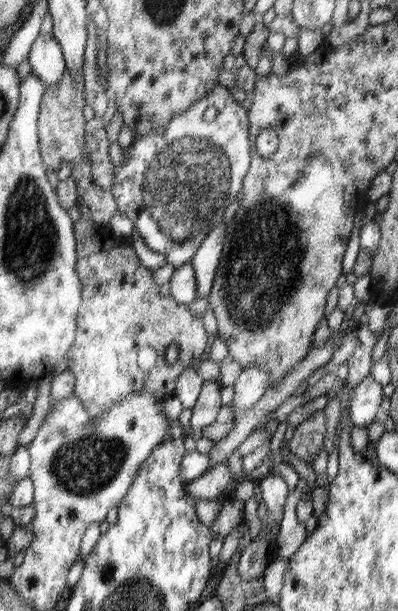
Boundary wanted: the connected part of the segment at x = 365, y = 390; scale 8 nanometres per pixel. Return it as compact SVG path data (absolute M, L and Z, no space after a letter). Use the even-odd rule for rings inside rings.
M368 375L352 390L350 396L349 412L353 426L370 426L376 420L376 412L382 396L382 383Z

